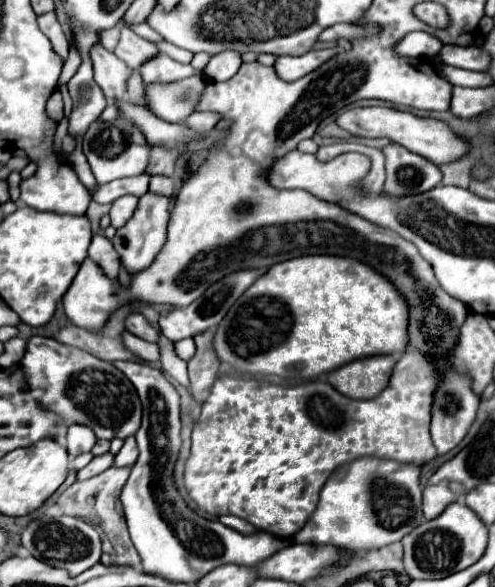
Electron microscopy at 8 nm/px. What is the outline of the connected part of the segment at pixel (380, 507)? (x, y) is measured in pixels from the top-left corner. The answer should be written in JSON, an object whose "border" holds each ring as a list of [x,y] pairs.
{"border":[[[359,458],[331,474],[309,522],[293,536],[297,544],[335,544],[355,552],[369,552],[413,532],[425,518],[421,510],[419,468],[393,460]]]}

